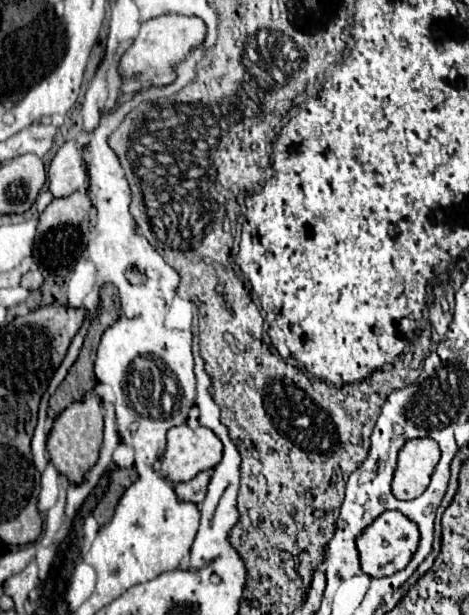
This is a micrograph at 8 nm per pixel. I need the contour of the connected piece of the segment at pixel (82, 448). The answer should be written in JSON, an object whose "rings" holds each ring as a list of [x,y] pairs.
{"rings":[[[95,392],[85,394],[81,402],[73,402],[65,408],[53,424],[53,430],[47,440],[47,452],[53,466],[69,478],[71,484],[81,484],[83,476],[95,466],[99,458],[99,450],[103,444],[103,412],[101,402]]]}

